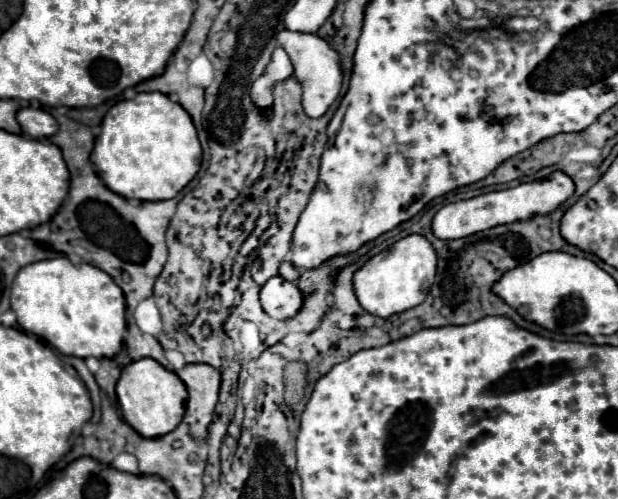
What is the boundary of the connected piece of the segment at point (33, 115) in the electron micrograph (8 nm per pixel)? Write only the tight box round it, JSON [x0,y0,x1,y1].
[17,108,57,138]

